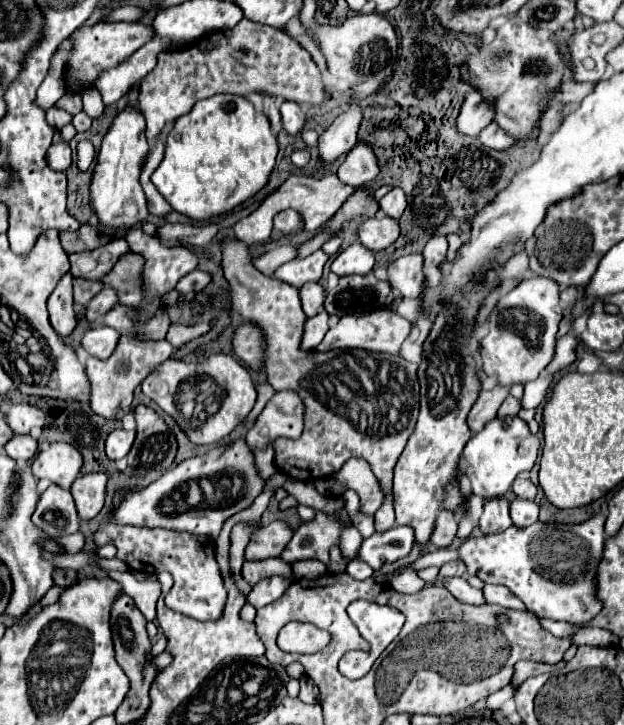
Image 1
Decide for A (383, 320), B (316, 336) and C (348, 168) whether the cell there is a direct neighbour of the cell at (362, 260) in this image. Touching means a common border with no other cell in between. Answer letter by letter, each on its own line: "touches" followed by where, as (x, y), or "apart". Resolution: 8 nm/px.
A: apart
B: apart
C: apart

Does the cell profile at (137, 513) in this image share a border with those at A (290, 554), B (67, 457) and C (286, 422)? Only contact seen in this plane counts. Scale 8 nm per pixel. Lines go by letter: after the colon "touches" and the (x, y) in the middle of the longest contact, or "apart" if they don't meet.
A: apart
B: apart
C: touches (253, 461)

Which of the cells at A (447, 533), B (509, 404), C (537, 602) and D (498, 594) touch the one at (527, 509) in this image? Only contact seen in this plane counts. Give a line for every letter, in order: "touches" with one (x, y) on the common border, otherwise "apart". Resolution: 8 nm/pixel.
A: apart
B: apart
C: touches (525, 526)
D: apart

